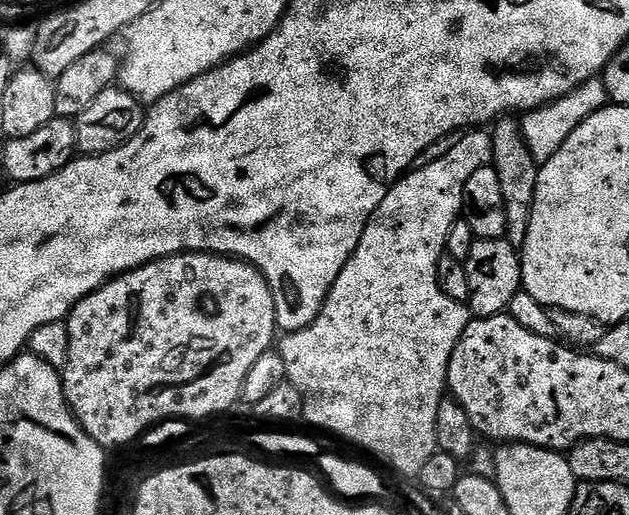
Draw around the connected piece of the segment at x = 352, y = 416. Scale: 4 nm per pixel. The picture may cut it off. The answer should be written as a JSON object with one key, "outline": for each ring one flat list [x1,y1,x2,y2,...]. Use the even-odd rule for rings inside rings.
{"outline":[[473,128,462,133,455,146,445,156,440,156,437,160,431,160,410,169,390,188,387,196,383,196,379,208,370,216,367,228,351,256,351,260,347,260,343,272,339,272,319,316,315,316,315,320,307,328,303,328,299,332,285,334,280,339,281,346,279,342,279,353,285,365,285,377,297,389,303,400,304,421,306,423,310,421,325,423,326,426,331,426,334,430,340,430,342,434,347,434,349,437,357,439,357,442,365,443,365,446,372,447,379,454,383,454,406,473,421,471,425,461,432,454,438,453,437,441,435,440,435,412,439,412,441,403,447,394,451,352,455,352,455,344,459,344,467,324,471,321,471,315,466,303,451,300,451,296,443,293,437,279,437,265,441,258,446,257,447,236,451,236,451,228,461,218,463,188,467,184,467,176,471,176,471,172,479,172,479,168,490,165,492,161,492,137,484,129]]}

